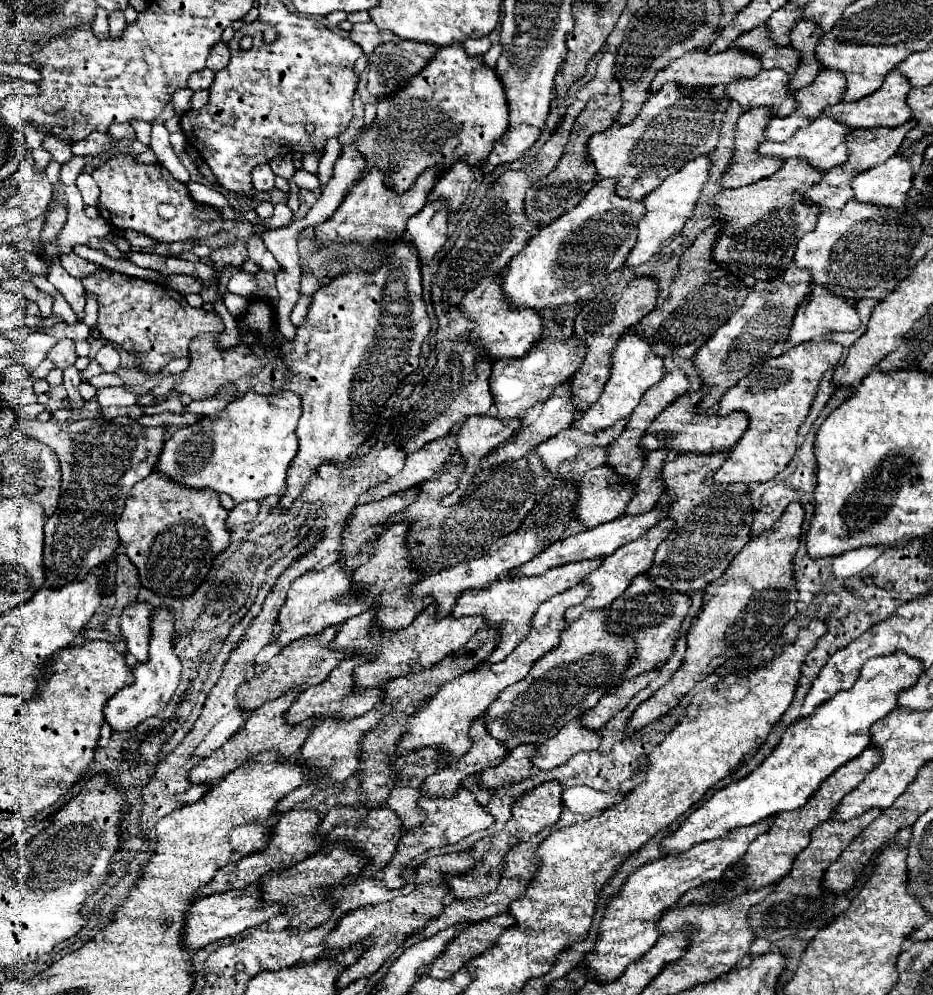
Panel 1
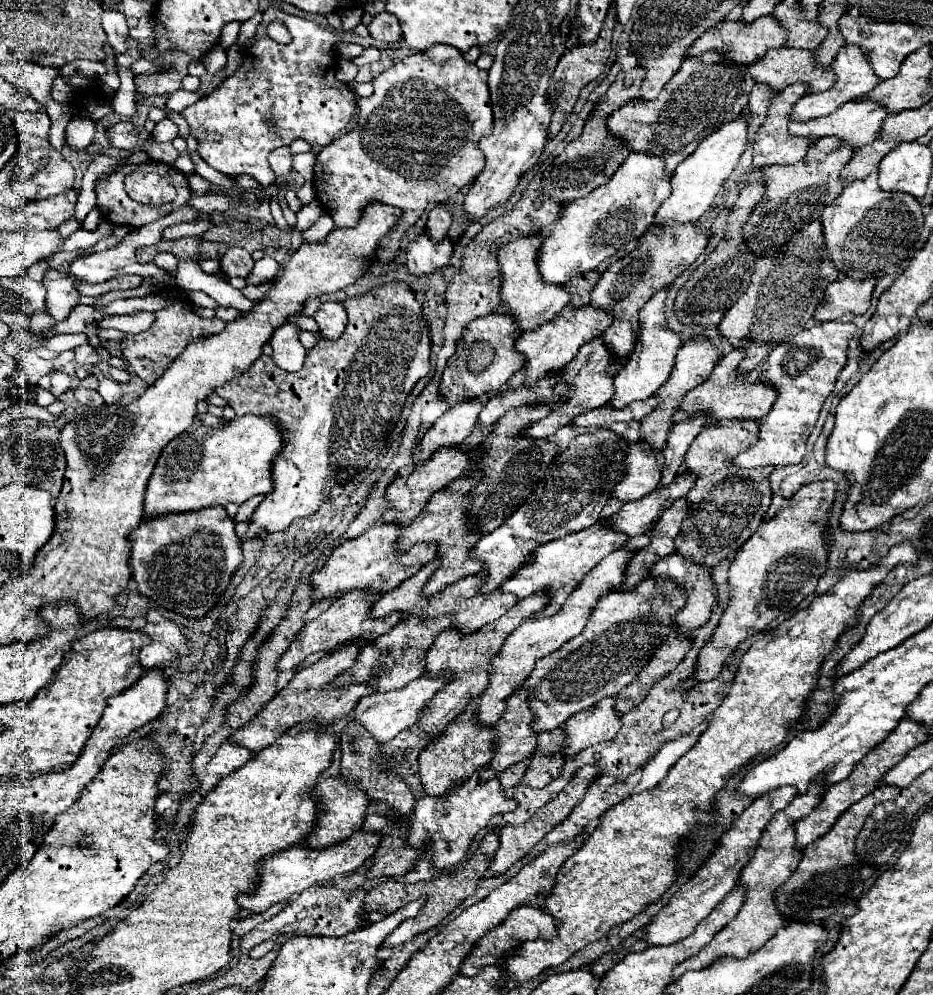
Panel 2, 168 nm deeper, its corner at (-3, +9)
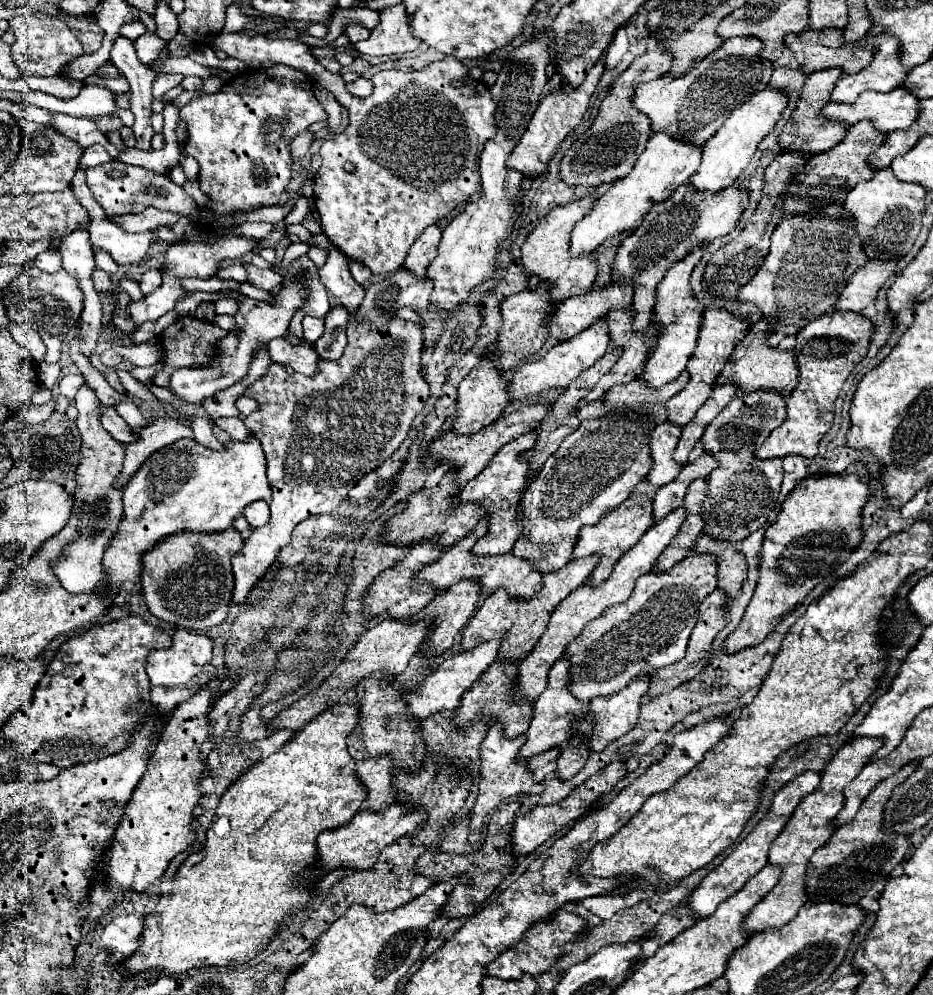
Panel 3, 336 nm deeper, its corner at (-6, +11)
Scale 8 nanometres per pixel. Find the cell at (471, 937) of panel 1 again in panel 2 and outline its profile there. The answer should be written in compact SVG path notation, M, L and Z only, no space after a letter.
M519 906L515 908L511 914L507 914L507 918L495 926L495 930L489 930L473 948L471 954L467 954L467 958L463 958L461 966L459 966L459 974L463 976L475 976L481 972L483 966L487 964L497 964L497 960L503 956L503 952L511 950L511 946L519 946L519 942L523 940L537 940L537 938L551 938L555 934L555 926L553 926L553 918L549 914L545 914L543 908L533 908L533 906Z

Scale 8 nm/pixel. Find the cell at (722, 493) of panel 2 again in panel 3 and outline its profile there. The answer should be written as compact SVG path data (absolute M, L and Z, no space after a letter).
M750 392L750 396L734 396L706 428L702 436L704 450L718 460L718 468L708 476L708 494L702 504L706 536L742 542L768 522L770 510L774 510L780 494L784 474L782 458L758 460L754 452L782 420L786 420L784 396L778 396L778 392Z

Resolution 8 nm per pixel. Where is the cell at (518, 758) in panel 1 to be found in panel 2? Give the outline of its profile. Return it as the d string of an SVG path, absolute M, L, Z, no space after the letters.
M551 730L551 732L539 732L537 734L537 748L535 754L529 758L529 768L523 774L523 782L533 788L547 786L559 772L565 762L561 748L563 748L563 730Z

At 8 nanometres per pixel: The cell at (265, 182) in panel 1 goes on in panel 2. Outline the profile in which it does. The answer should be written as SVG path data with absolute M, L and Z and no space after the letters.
M287 146L283 148L277 148L269 154L269 164L271 164L271 170L275 172L275 176L285 176L289 174L293 168L291 168L291 160L293 160L293 154Z

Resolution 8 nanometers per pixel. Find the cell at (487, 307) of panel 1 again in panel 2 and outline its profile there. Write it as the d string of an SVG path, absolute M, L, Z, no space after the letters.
M537 236L517 238L517 240L501 246L499 252L497 252L497 262L499 262L499 268L501 268L499 296L501 296L501 304L505 304L503 314L513 318L513 322L519 328L521 334L527 332L527 330L537 330L541 324L555 318L559 314L559 310L563 310L565 304L571 298L567 294L565 286L545 284L541 280L541 276L535 268L535 256L537 256L539 244L541 244L541 240Z

